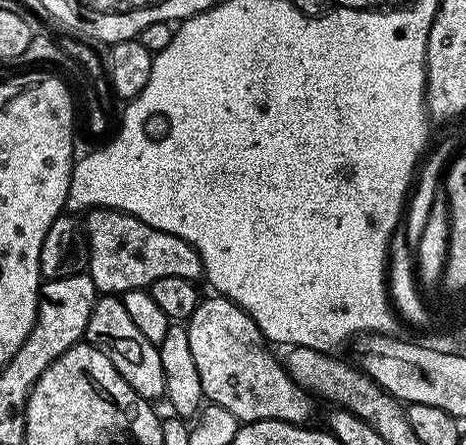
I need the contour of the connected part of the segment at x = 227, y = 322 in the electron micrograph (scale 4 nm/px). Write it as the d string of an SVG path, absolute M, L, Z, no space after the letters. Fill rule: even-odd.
M211 294L208 300L207 297L200 299L197 310L193 310L185 327L201 390L210 403L229 410L229 414L243 424L262 420L280 420L304 426L312 423L311 415L315 412L316 403L312 393L293 382L280 357L278 360L270 352L272 349L263 337L263 331L244 308L224 296Z

